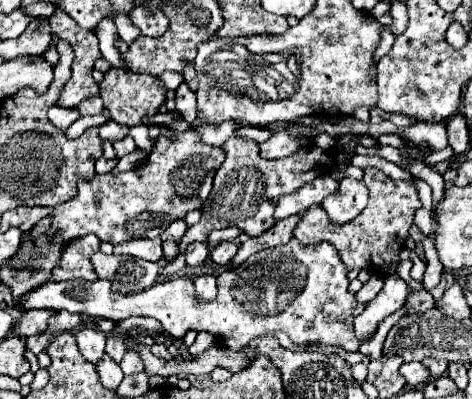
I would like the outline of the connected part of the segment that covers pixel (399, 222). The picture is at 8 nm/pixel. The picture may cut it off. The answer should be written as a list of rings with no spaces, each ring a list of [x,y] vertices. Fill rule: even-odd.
[[[366,168],[364,172],[366,172],[364,184],[370,192],[370,200],[368,200],[368,206],[354,220],[350,220],[346,224],[332,222],[326,216],[322,206],[314,206],[314,208],[302,212],[302,218],[296,224],[294,234],[304,244],[328,240],[330,244],[336,246],[336,250],[340,252],[340,256],[348,268],[360,268],[360,270],[368,270],[372,274],[390,276],[390,274],[396,274],[392,270],[398,268],[400,252],[406,248],[408,230],[412,226],[414,212],[418,208],[422,208],[422,202],[418,198],[416,188],[410,182],[392,180],[378,168]]]

